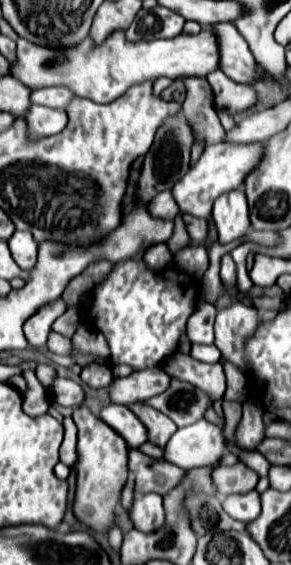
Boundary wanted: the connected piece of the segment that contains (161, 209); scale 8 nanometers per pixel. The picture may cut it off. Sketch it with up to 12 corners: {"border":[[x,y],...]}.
{"border":[[170,190],[150,202],[148,212],[172,220],[180,210]]}

